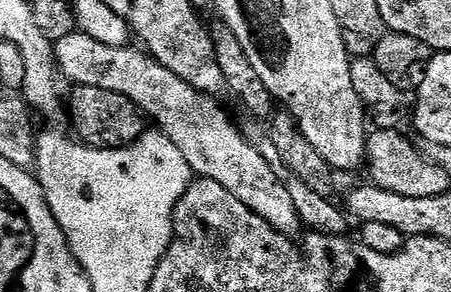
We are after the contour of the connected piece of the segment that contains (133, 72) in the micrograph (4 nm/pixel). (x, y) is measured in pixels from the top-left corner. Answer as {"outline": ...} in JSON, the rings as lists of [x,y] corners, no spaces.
{"outline":[[[75,29],[67,35],[57,36],[52,48],[54,62],[65,78],[67,75],[75,79],[73,82],[80,87],[104,89],[128,97],[142,110],[143,116],[158,122],[155,123],[157,130],[164,132],[172,145],[184,153],[184,161],[188,161],[195,176],[224,185],[228,193],[240,197],[240,201],[264,217],[264,221],[283,235],[293,236],[294,230],[300,227],[300,220],[286,184],[272,173],[272,165],[256,153],[254,146],[242,135],[239,124],[234,124],[226,116],[225,109],[218,104],[221,102],[164,69],[164,65],[156,62],[145,50],[130,46],[108,44]]]}

